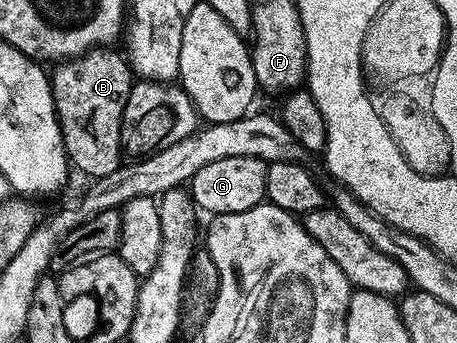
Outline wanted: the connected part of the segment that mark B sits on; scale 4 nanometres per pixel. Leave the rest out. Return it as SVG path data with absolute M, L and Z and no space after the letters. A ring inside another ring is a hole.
M112 47L92 48L72 60L58 63L51 72L53 101L61 137L65 143L65 155L74 169L86 172L89 178L111 174L123 163L121 147L121 123L123 106L127 106L127 94L135 83L128 59Z

